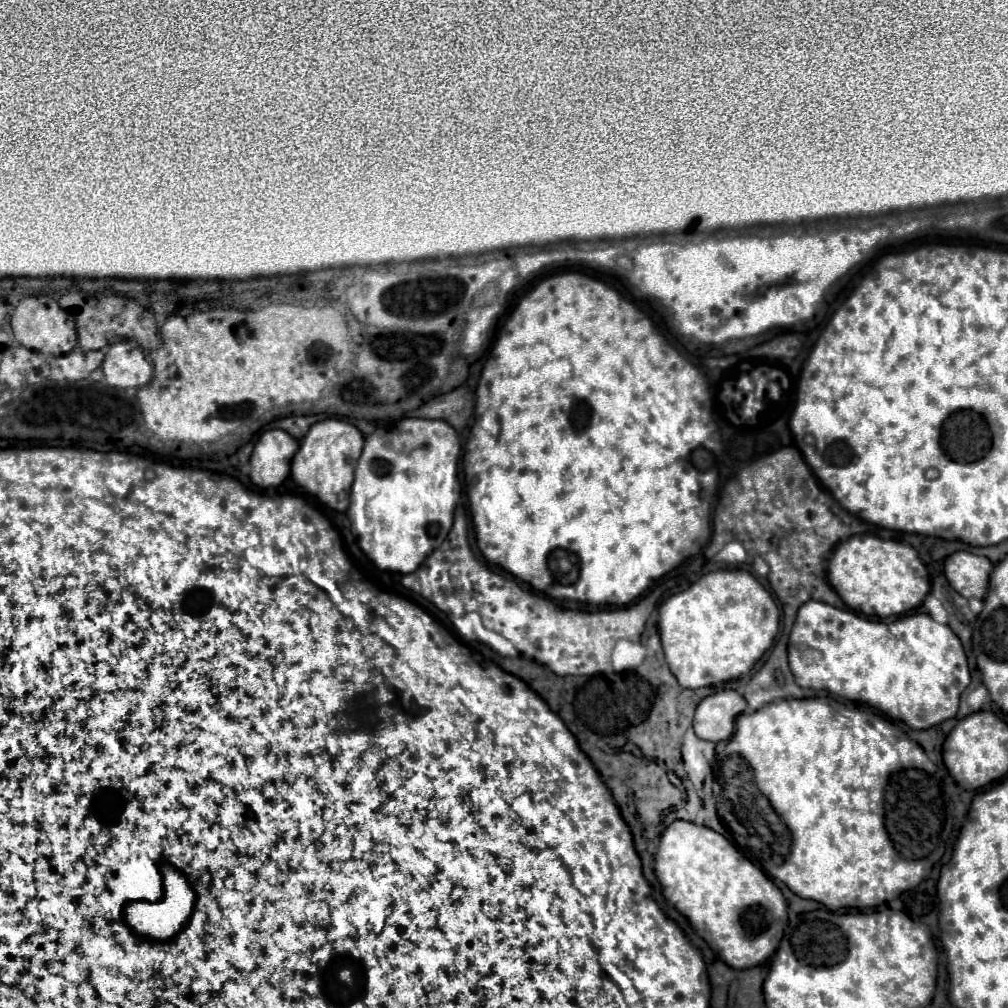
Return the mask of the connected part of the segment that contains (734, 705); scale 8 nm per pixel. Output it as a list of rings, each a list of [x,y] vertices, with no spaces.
[[[720,690],[706,696],[694,716],[694,732],[702,740],[728,740],[734,732],[734,720],[746,708],[746,700],[734,690]]]

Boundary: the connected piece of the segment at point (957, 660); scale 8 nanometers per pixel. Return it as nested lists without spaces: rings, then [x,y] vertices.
[[[808,600],[798,610],[788,642],[788,662],[798,686],[828,690],[842,698],[870,704],[890,718],[906,722],[912,730],[926,730],[954,718],[960,694],[970,684],[970,670],[962,642],[948,624],[938,624],[928,614],[910,614],[892,624],[884,624],[816,600]]]

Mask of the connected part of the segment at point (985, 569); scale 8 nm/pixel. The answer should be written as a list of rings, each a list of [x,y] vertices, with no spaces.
[[[954,552],[944,562],[944,574],[950,586],[964,598],[984,598],[988,588],[988,578],[992,572],[992,562],[986,556],[976,556],[970,552]]]

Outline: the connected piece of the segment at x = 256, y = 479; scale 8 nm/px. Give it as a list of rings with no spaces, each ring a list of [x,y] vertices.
[[[280,428],[266,430],[250,456],[252,484],[258,488],[280,486],[290,472],[290,460],[294,458],[298,446],[298,440],[288,432]]]

